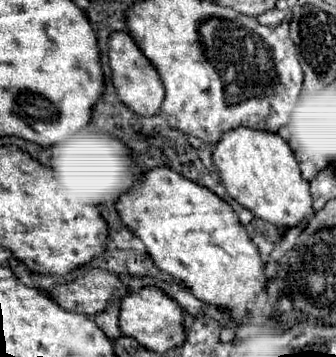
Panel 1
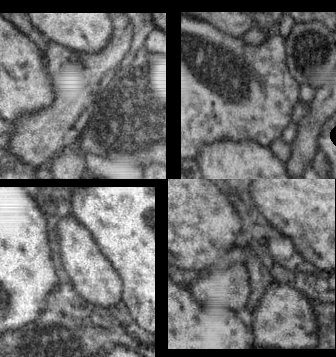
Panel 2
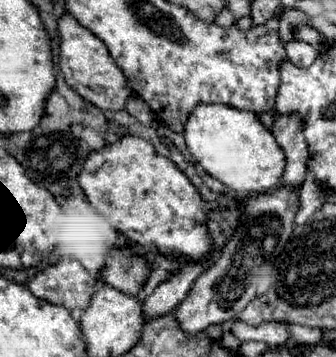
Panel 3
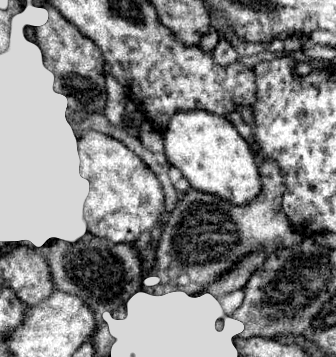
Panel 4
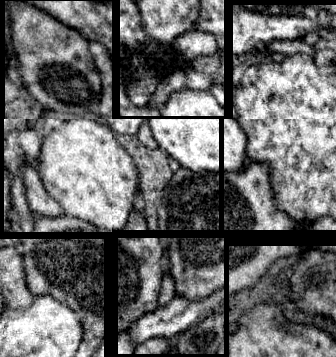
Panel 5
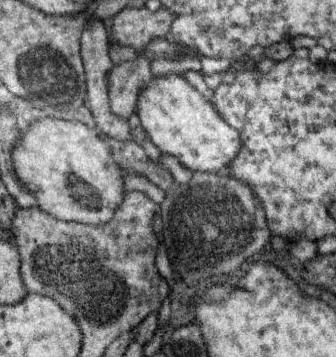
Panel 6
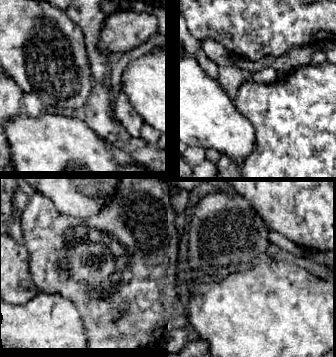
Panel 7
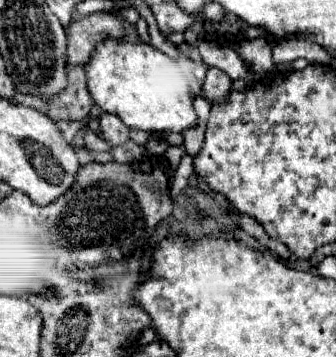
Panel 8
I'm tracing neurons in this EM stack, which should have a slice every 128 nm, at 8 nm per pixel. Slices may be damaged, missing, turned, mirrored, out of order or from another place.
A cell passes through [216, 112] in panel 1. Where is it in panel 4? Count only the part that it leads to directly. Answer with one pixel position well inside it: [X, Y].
[162, 77]

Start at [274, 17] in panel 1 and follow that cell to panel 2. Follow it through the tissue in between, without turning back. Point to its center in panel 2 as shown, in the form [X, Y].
[255, 36]

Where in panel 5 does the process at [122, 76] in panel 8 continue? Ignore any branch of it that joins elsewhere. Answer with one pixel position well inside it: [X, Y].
[200, 135]

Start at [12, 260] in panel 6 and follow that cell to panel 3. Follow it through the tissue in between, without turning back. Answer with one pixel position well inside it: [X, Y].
[67, 284]

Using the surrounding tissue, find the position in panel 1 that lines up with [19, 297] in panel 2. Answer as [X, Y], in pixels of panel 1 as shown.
[47, 99]

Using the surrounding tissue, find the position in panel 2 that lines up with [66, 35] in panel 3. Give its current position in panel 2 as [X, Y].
[47, 226]

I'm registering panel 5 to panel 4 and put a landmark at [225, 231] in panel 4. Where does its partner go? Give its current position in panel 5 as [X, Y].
[230, 216]

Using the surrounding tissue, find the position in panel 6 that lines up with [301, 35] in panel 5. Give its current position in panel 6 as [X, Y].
[293, 31]

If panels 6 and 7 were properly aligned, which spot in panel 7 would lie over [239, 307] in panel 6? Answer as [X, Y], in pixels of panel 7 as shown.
[260, 312]

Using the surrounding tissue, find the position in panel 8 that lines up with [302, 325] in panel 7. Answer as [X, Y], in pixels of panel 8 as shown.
[281, 321]

